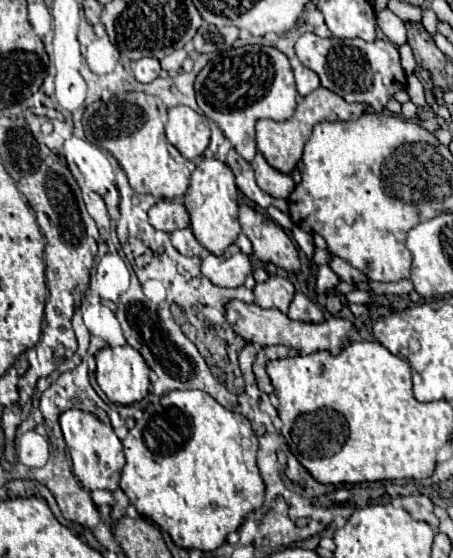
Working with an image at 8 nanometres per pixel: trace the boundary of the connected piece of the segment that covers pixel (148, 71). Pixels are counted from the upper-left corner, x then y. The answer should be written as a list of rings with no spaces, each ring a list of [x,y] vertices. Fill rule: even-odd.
[[[140,58],[138,62],[134,62],[132,70],[134,70],[134,76],[138,82],[152,82],[154,78],[158,78],[162,68],[156,58]]]

